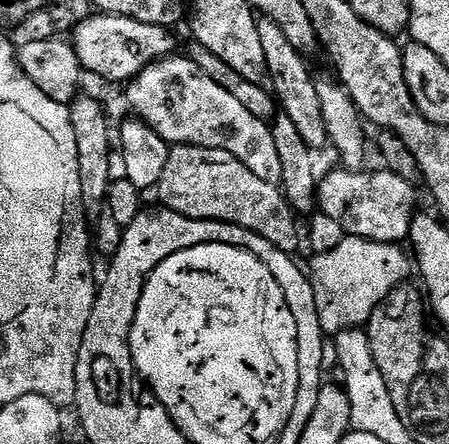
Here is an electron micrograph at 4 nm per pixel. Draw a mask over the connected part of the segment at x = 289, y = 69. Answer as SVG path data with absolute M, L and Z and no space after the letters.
M264 19L257 27L259 42L263 46L263 54L266 57L266 67L268 68L268 80L271 92L282 113L290 117L295 124L295 129L305 139L309 148L319 151L323 145L329 144L328 132L326 131L326 119L322 119L322 103L318 103L318 91L316 90L316 77L308 70L305 54L297 51L291 46L290 39L286 39L282 27L278 27L274 22Z

